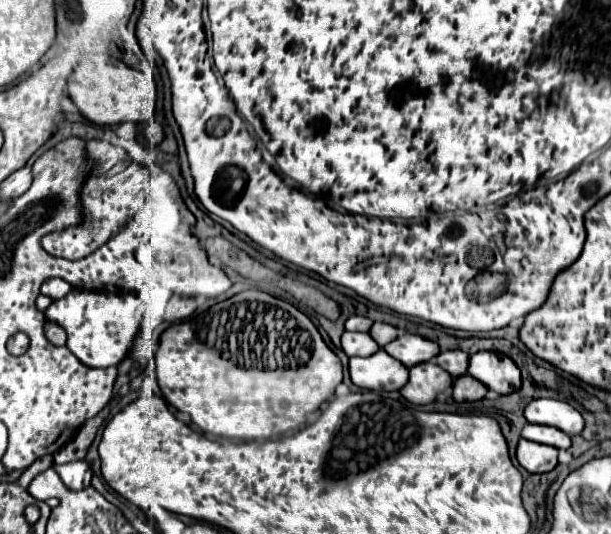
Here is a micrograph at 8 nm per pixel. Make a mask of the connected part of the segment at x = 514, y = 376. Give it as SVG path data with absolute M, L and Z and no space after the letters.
M486 350L472 354L468 374L498 394L510 394L520 388L520 370L506 354Z

